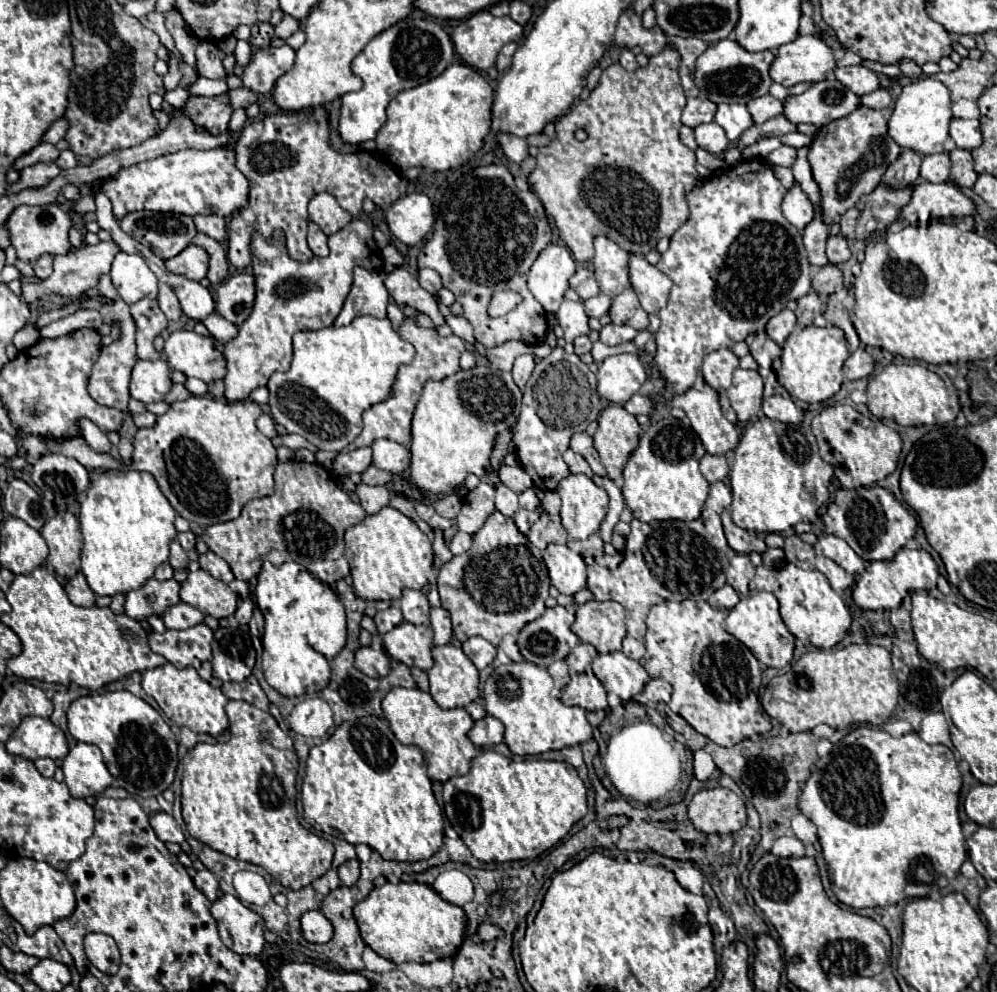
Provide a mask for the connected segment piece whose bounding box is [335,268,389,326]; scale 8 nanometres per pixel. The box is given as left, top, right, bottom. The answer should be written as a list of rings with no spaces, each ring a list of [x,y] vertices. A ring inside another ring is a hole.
[[[355,268],[355,280],[351,292],[343,304],[339,318],[335,320],[337,326],[347,326],[353,318],[369,314],[375,318],[385,318],[385,308],[389,302],[389,292],[383,286],[385,272],[369,272],[363,268]]]

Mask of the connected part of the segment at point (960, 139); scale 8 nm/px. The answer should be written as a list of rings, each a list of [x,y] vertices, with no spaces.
[[[961,118],[951,120],[949,136],[953,138],[953,142],[955,142],[957,148],[963,148],[963,150],[977,148],[981,144],[979,120],[961,120]]]

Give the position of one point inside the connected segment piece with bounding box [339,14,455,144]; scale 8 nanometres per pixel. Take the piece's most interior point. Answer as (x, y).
(415, 50)

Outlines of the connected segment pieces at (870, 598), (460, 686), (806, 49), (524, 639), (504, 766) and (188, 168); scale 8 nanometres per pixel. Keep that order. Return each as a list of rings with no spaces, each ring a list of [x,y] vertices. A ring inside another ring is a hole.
[[[901,548],[895,558],[883,562],[871,562],[861,578],[853,586],[853,602],[863,610],[893,610],[901,606],[901,600],[907,592],[925,588],[931,590],[937,586],[937,564],[925,550]]]
[[[455,644],[433,646],[433,668],[429,674],[431,696],[439,708],[465,708],[479,698],[479,674],[475,664]]]
[[[797,36],[793,42],[777,48],[769,74],[773,82],[791,88],[799,82],[819,82],[833,68],[833,50],[823,40],[815,36]]]
[[[547,608],[541,618],[529,622],[517,636],[523,658],[539,666],[563,660],[579,644],[579,638],[571,632],[573,620],[575,612],[571,608]]]
[[[483,750],[471,760],[471,770],[465,776],[457,776],[445,782],[443,802],[445,814],[453,830],[461,836],[471,854],[481,862],[509,862],[537,858],[553,848],[575,822],[587,814],[585,784],[567,762],[553,760],[517,760],[501,756],[493,750]]]
[[[231,148],[179,150],[121,170],[103,184],[103,194],[113,204],[113,216],[119,222],[127,212],[177,212],[177,214],[219,214],[231,216],[239,206],[247,206],[247,178],[235,170],[235,152]]]

